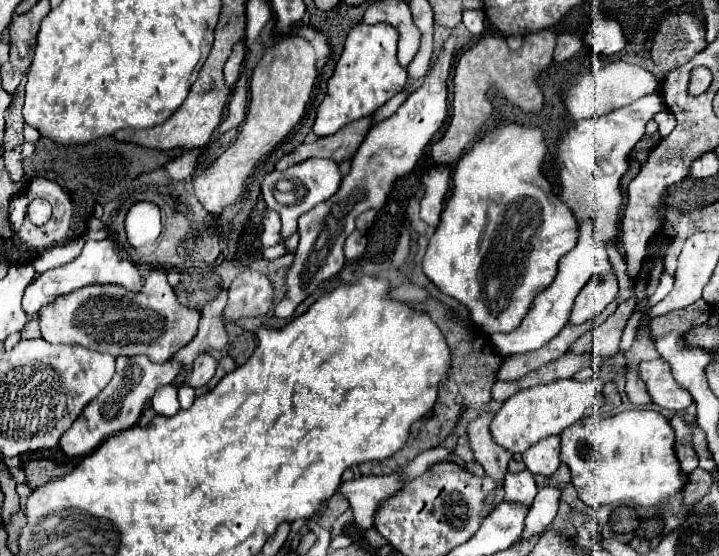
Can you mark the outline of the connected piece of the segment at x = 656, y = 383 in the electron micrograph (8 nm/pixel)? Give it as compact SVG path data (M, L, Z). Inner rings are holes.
M657 359L651 363L641 363L639 373L641 379L645 381L653 403L659 405L661 409L675 413L675 411L685 411L693 403L689 391L685 391L675 383L667 361Z

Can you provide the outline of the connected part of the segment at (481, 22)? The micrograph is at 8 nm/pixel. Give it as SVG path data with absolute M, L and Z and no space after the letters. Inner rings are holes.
M465 11L463 13L463 23L473 35L481 35L485 31L485 15L483 11Z

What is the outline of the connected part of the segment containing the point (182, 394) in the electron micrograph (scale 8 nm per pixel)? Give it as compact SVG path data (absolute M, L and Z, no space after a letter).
M189 385L181 387L181 389L179 389L179 403L181 403L181 409L189 409L189 407L193 405L193 401L195 401L195 391L193 391Z

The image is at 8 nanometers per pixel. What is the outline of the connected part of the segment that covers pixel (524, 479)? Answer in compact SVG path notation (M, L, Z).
M525 469L519 473L505 475L505 501L519 501L531 505L535 495L537 495L537 483L531 471Z

